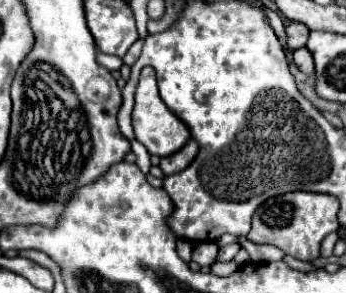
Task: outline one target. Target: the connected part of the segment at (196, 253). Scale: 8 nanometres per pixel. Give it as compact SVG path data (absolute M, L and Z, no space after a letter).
M199 243L199 247L193 249L193 261L199 265L213 265L217 261L219 255L219 247L215 247L215 243Z

